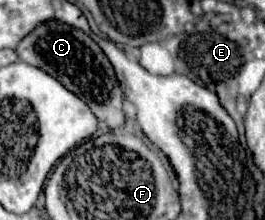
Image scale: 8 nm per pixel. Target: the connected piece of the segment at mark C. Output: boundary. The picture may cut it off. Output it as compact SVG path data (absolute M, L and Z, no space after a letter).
M49 21L39 25L33 33L29 33L19 45L17 55L21 61L35 65L55 77L59 83L63 83L71 93L75 93L79 99L83 99L89 109L95 113L99 121L105 121L113 131L121 129L125 125L125 113L123 113L123 91L119 87L119 81L115 77L115 71L101 51L101 47L83 31L69 27L59 21Z

